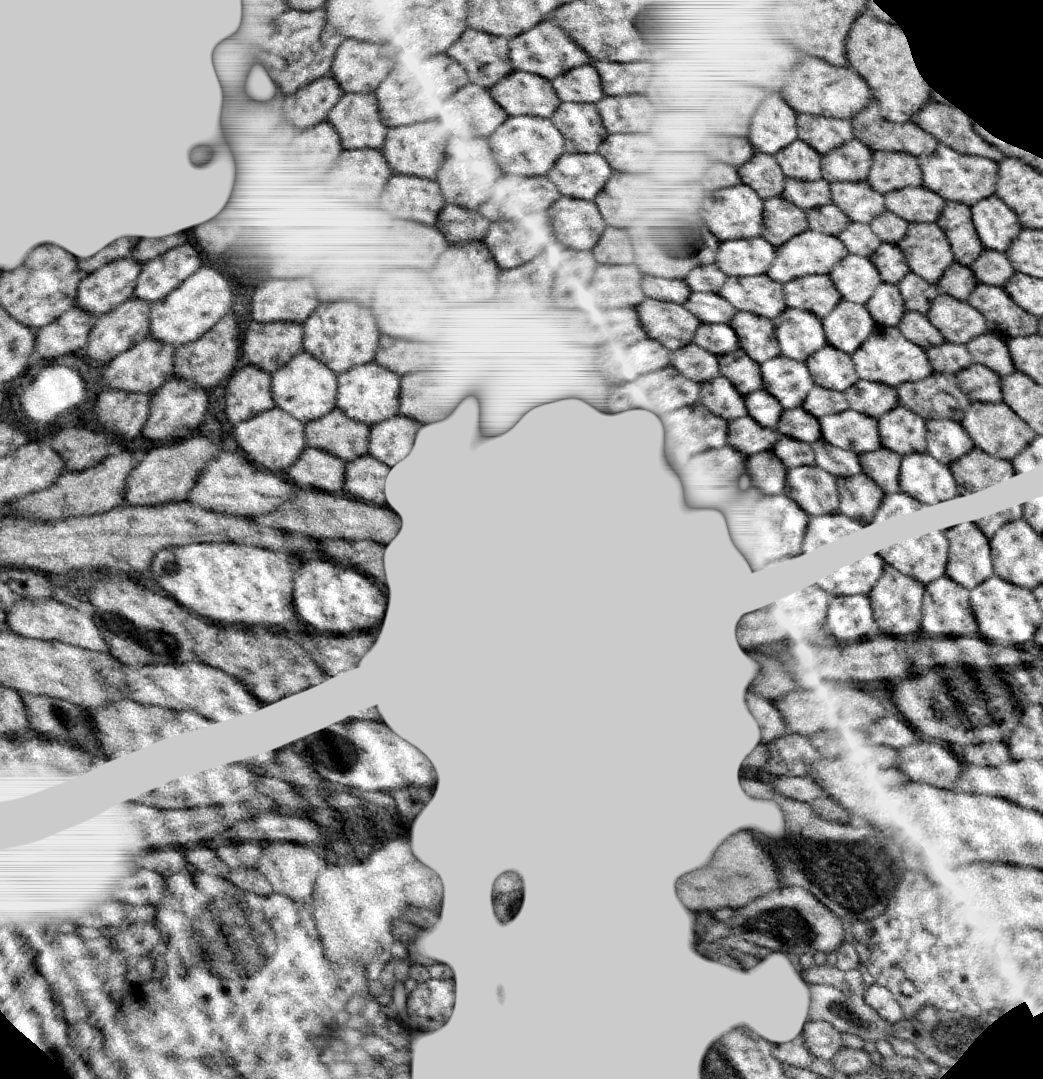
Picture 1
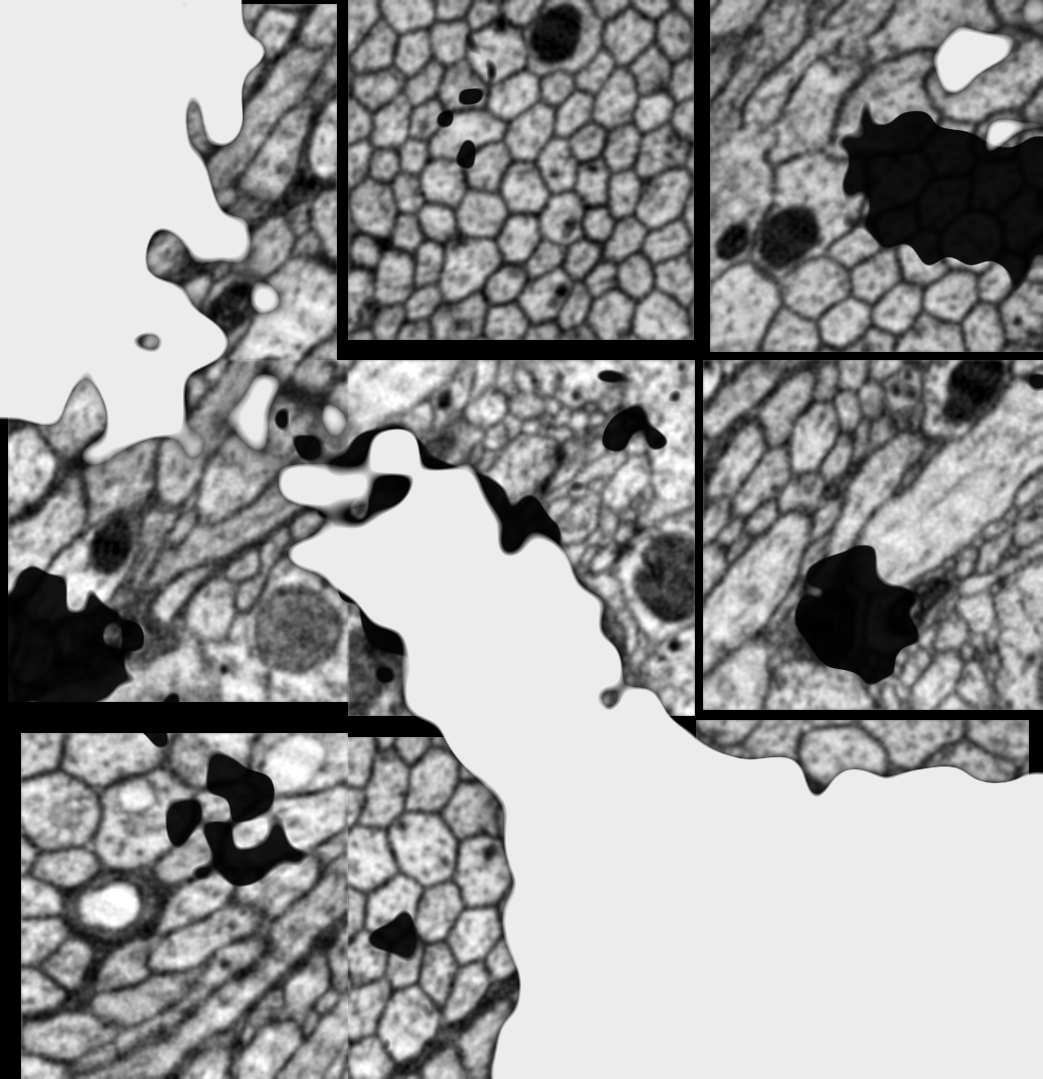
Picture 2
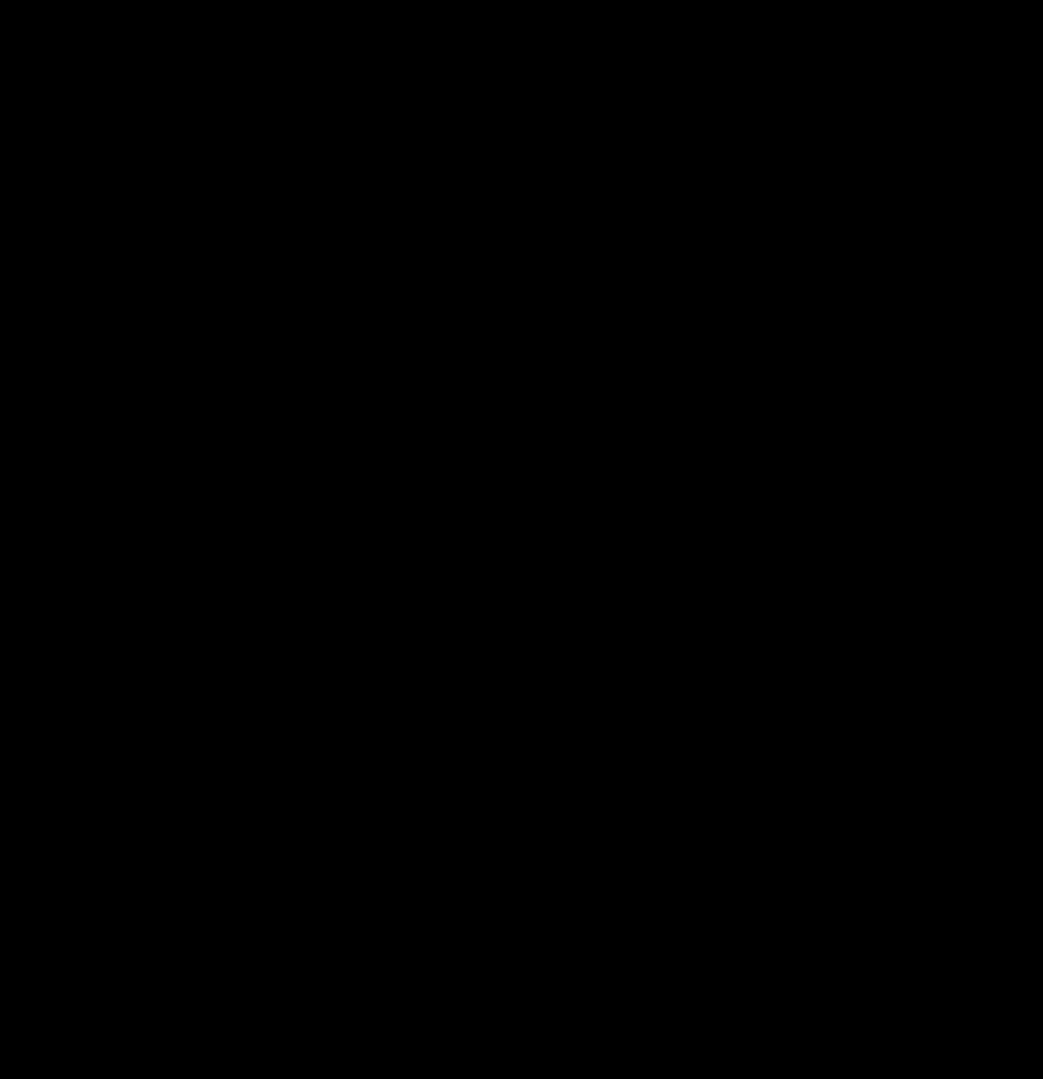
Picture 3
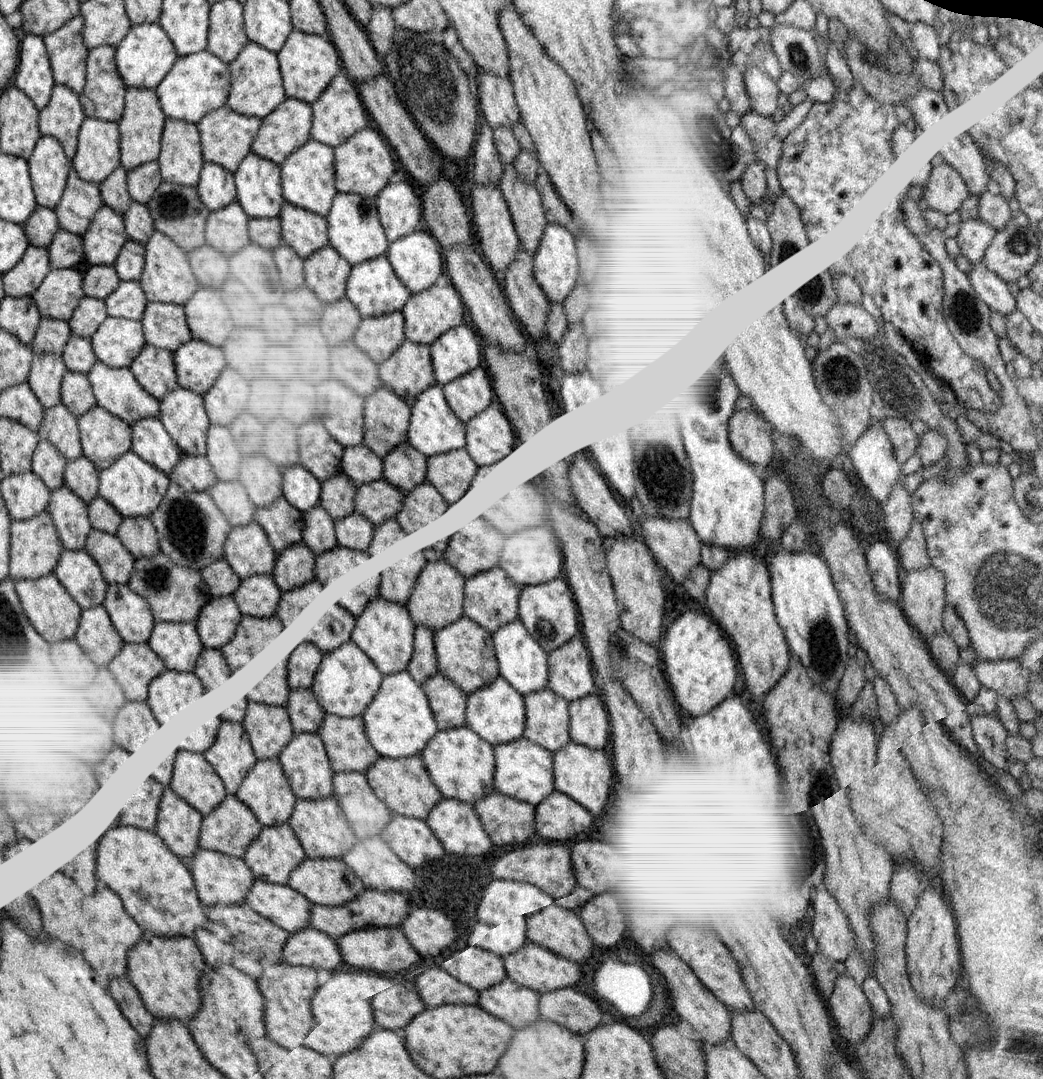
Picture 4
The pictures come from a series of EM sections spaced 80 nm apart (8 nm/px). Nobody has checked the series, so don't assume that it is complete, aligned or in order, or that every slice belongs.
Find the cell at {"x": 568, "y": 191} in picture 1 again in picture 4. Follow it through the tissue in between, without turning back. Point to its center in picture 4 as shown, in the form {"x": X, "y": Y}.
{"x": 179, "y": 645}

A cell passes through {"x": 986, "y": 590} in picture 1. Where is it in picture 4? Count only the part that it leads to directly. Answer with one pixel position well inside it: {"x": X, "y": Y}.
{"x": 309, "y": 63}

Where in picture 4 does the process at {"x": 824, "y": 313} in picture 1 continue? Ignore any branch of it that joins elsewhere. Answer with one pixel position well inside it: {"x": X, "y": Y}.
{"x": 154, "y": 368}

